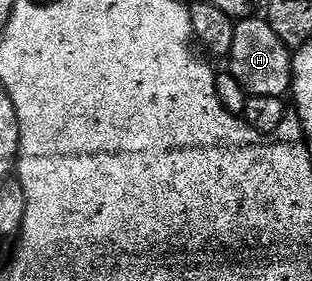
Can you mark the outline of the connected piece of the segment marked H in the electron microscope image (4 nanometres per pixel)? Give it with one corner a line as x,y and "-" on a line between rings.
265,18
240,19
235,22
234,28
236,29
236,38
232,41
232,53
228,56
229,74
234,75
236,81
240,81
240,85
246,90
247,96
274,98
289,96
294,82
291,48
286,47
284,41
280,41
280,37
276,37
276,33
272,33
272,25
268,25

